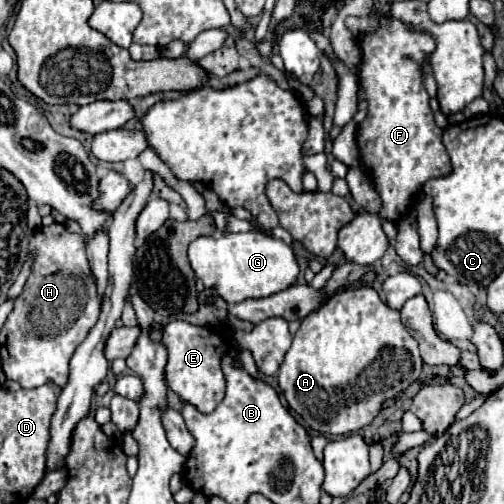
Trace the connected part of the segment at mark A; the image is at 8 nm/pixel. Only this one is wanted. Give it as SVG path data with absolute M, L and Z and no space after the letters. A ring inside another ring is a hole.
M355 287L355 289L343 289L343 291L337 293L325 307L321 307L319 311L313 311L307 319L301 321L301 327L299 327L299 331L297 331L295 337L293 337L293 345L291 345L291 349L287 351L285 361L283 361L281 369L279 369L279 387L281 387L281 391L283 391L283 395L285 395L287 403L289 403L289 407L291 407L293 411L297 411L299 415L303 415L305 423L307 423L313 431L319 431L319 433L323 433L323 435L345 435L345 433L353 433L353 431L369 425L369 423L377 417L379 405L381 405L387 397L393 397L395 393L407 389L411 383L415 383L415 381L419 379L419 375L421 375L419 347L417 347L417 341L415 341L415 339L407 333L407 329L403 327L399 311L395 311L395 309L391 309L387 303L383 303L383 301L379 299L379 295L377 295L375 289L371 289L371 287ZM377 355L379 355L379 367L367 367L367 365L371 365L371 363L377 359Z

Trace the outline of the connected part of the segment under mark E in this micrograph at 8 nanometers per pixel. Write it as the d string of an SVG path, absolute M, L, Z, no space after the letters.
M171 321L163 327L161 343L167 349L165 379L183 401L195 405L201 413L211 413L225 395L225 377L221 371L221 357L229 349L227 337L209 327L195 327L185 321Z

